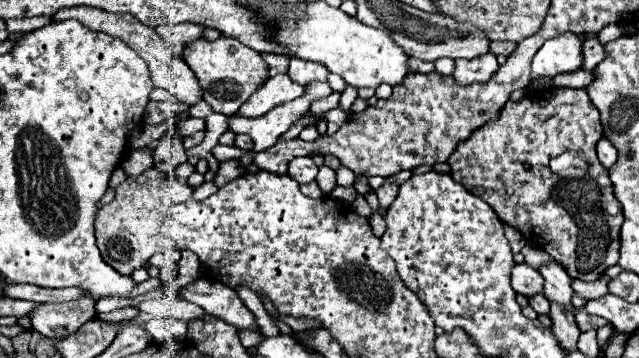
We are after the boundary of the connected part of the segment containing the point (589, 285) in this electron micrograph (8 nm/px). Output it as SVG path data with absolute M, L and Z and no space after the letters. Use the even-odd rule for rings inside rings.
M615 264L615 266L607 268L607 270L605 270L597 280L593 280L593 282L585 282L585 280L573 278L573 290L575 290L575 294L581 296L583 300L599 300L599 298L603 298L603 296L609 294L609 290L607 290L609 280L613 280L615 276L619 276L622 271L623 269Z

